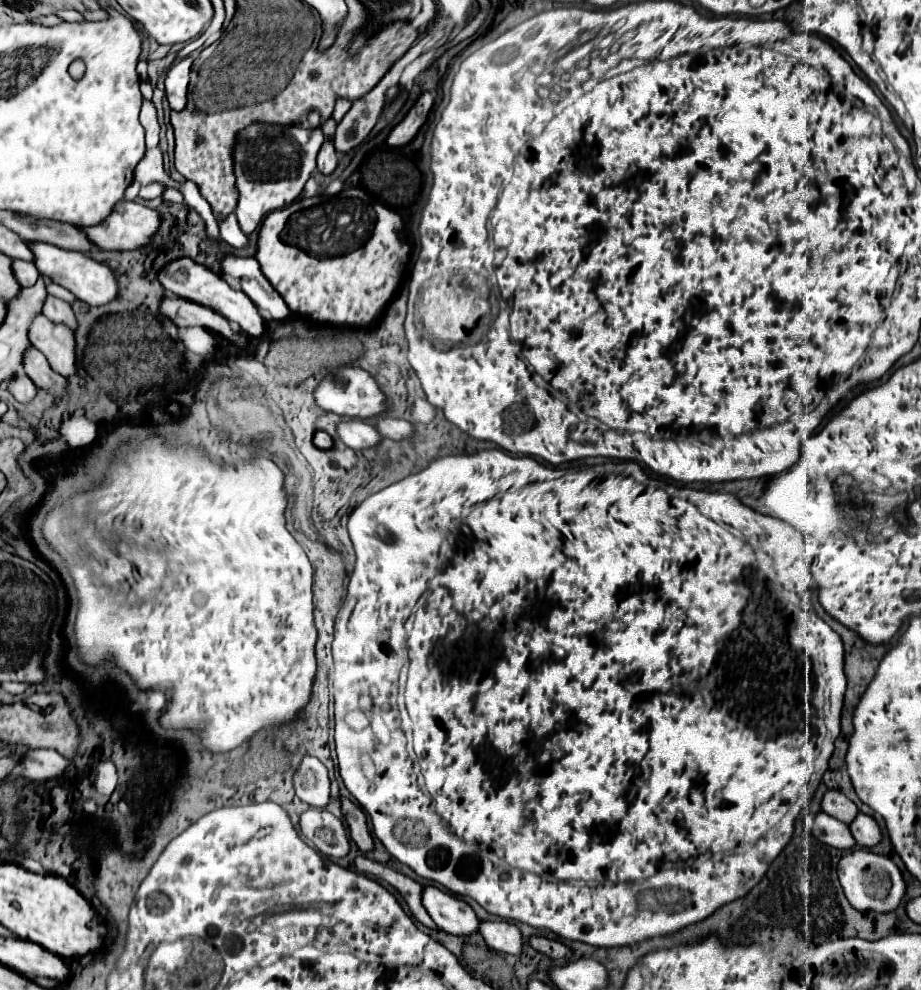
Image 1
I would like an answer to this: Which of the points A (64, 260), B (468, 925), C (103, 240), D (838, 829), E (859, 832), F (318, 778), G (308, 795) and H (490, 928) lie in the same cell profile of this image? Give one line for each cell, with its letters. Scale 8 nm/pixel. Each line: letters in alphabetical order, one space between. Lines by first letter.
A
B
C
D
E
F G
H

